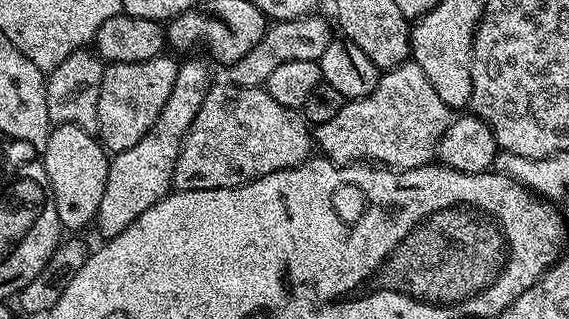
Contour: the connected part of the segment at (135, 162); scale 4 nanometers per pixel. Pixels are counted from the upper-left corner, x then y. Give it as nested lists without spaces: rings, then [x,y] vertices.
[[[184,61],[180,65],[177,80],[173,80],[173,92],[169,92],[169,100],[165,100],[165,108],[161,108],[161,116],[153,128],[149,128],[149,132],[145,132],[133,148],[118,151],[108,161],[105,196],[101,196],[101,208],[93,223],[94,229],[99,229],[100,239],[116,238],[129,228],[129,224],[133,224],[133,220],[137,220],[137,216],[141,216],[141,212],[172,193],[181,144],[213,85],[211,74],[207,71],[208,63],[203,62]]]

